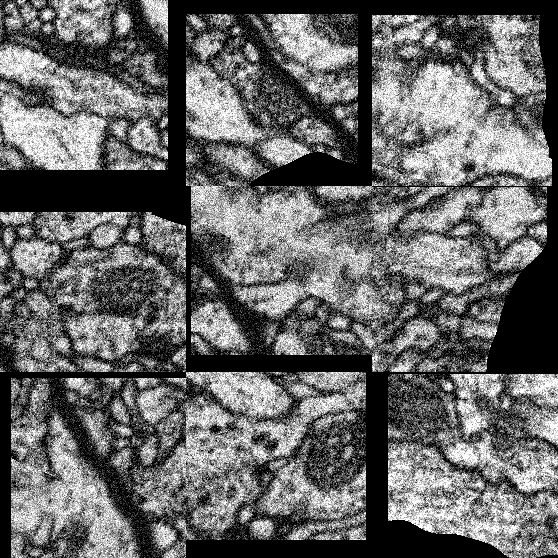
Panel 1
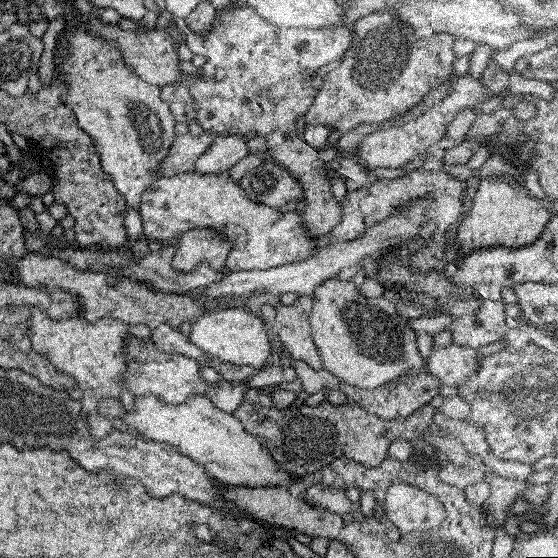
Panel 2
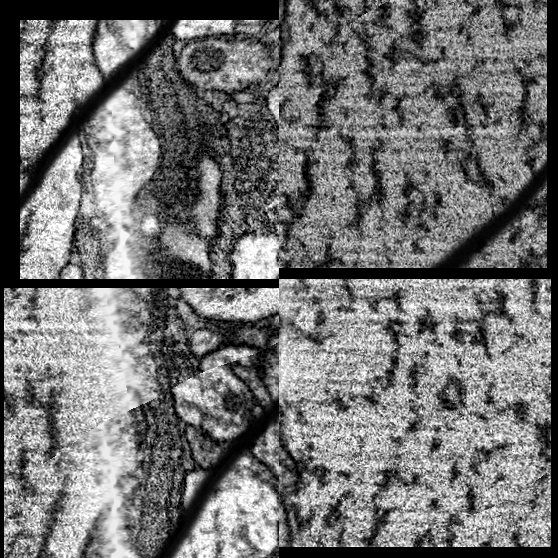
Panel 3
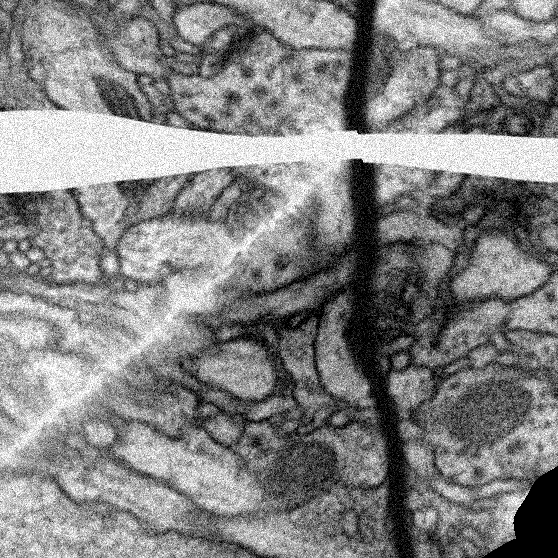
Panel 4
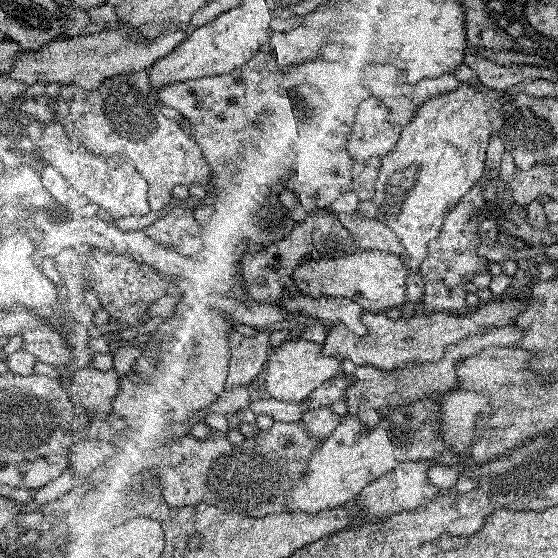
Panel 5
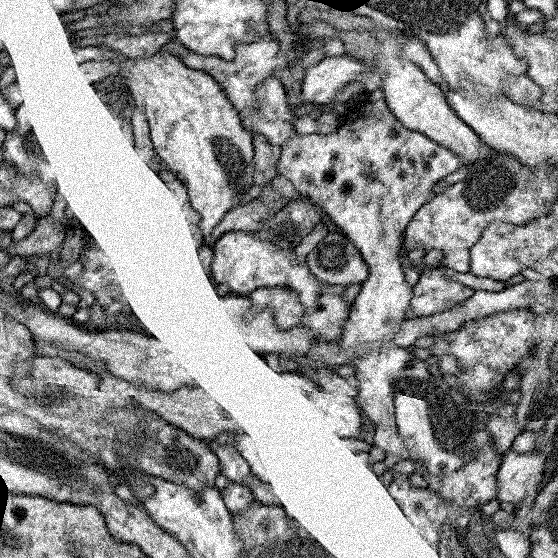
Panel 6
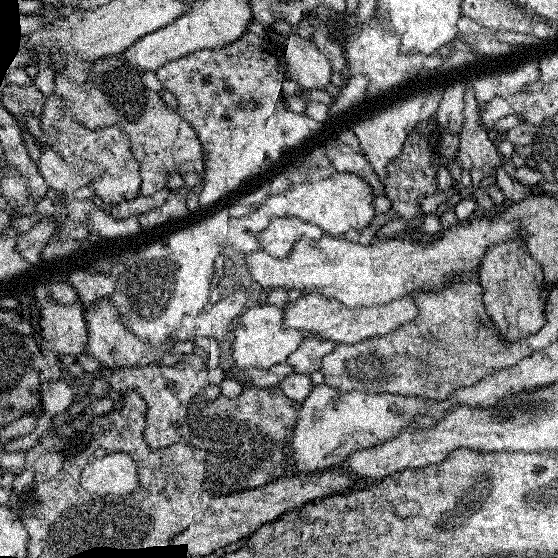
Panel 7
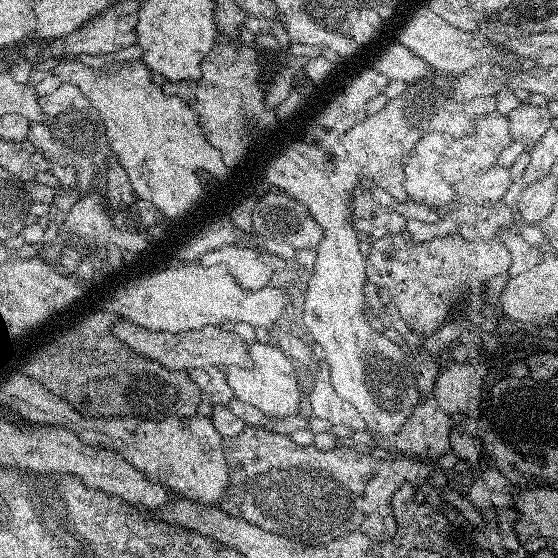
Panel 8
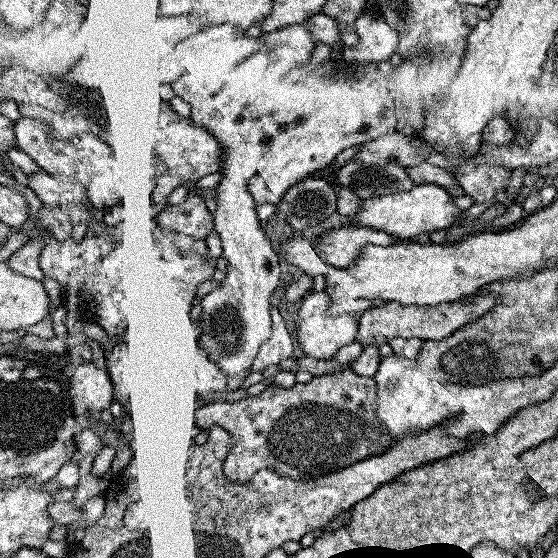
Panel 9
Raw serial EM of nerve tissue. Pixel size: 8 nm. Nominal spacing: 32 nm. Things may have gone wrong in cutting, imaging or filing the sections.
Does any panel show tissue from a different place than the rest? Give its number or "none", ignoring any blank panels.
3

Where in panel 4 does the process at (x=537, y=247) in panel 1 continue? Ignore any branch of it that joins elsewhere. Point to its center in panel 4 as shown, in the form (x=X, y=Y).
(x=510, y=28)

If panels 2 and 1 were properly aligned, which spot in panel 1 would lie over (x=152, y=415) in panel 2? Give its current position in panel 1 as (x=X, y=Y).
(x=528, y=414)

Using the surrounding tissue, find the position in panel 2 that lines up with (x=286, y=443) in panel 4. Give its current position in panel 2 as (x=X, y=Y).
(x=287, y=414)

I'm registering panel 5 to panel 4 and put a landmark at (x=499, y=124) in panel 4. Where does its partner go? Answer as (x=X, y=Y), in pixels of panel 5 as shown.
(x=5, y=166)

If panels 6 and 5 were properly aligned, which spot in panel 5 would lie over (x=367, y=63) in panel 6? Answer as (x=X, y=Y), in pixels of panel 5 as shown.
(x=291, y=63)

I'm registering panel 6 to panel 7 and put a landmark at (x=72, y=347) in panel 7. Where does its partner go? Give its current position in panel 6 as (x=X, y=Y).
(x=506, y=495)

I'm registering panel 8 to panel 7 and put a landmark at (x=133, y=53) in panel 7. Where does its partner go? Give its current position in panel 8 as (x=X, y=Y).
(x=413, y=63)

